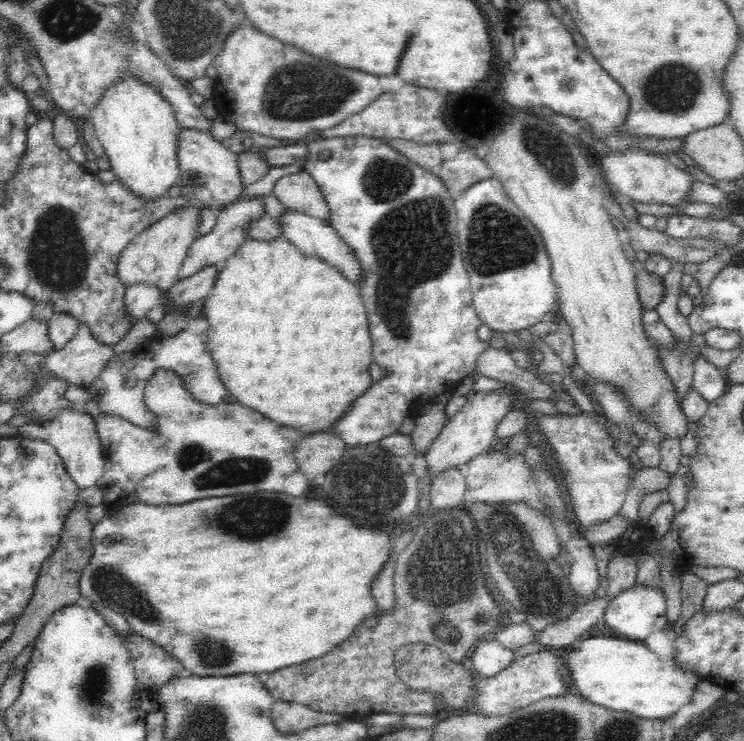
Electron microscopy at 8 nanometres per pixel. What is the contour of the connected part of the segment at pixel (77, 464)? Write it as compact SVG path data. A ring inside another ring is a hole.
M65 407L51 421L40 426L24 424L16 428L16 433L27 439L40 439L52 445L64 463L64 469L79 490L98 486L98 481L104 474L104 455L100 446L99 433L96 430L95 419L86 412L76 412Z

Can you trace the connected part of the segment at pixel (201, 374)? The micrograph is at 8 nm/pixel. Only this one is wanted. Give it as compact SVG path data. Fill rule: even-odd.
M186 330L164 340L150 338L133 351L121 352L117 357L112 357L101 370L101 375L89 384L88 389L101 412L114 415L118 422L132 424L140 432L147 432L158 425L157 416L144 400L145 384L152 378L156 368L173 370L182 376L188 392L198 402L208 405L229 402L233 400L232 396L220 380L206 341L206 333L192 334Z

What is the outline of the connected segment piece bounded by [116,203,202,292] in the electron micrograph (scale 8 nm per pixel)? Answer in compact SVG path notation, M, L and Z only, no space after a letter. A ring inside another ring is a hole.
M190 203L187 207L177 208L176 211L170 211L164 218L159 218L155 223L145 228L132 242L125 246L125 249L120 253L119 260L116 262L118 266L118 277L125 288L136 286L136 283L146 283L149 286L156 286L161 292L168 292L170 288L174 288L177 282L181 279L179 275L180 267L186 258L188 249L194 238L199 234L196 231L198 228L198 214L202 207L197 203Z

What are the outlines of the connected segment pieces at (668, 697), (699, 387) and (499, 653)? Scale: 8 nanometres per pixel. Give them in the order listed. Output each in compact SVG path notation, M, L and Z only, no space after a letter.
M587 635L580 639L580 646L572 647L561 656L565 668L565 676L568 678L569 688L580 696L588 699L588 702L598 706L608 706L610 710L620 710L635 714L640 718L661 719L678 717L680 706L688 704L694 694L694 684L701 680L694 672L686 672L674 664L662 662L658 656L644 642L632 641L623 637L606 638L606 636Z
M702 355L695 358L693 387L707 401L716 400L727 390L724 370L717 369Z
M484 639L478 643L476 650L470 657L472 672L480 677L494 676L512 664L511 649L504 648L495 640Z

